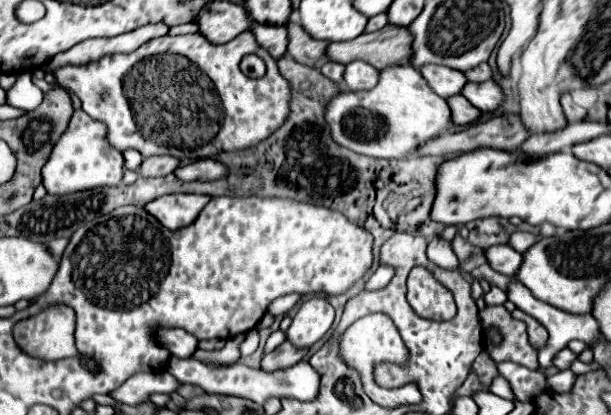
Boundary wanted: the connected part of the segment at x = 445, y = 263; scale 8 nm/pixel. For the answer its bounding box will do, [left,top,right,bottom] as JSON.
[428,235,458,267]

